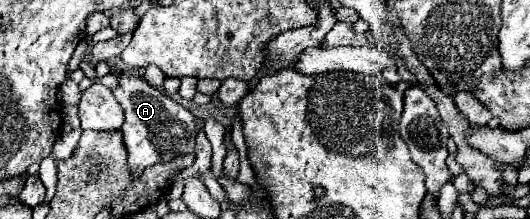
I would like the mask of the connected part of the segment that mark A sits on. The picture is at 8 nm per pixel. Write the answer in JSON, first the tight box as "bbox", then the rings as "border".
{"bbox":[110,66,196,178],"border":[[[110,66],[110,72],[116,76],[118,86],[112,88],[114,98],[124,108],[124,144],[128,148],[128,164],[132,168],[132,178],[138,178],[140,172],[156,162],[168,162],[176,156],[192,154],[196,148],[196,116],[166,96],[162,90],[152,88],[140,76],[128,76],[120,68]]]}

